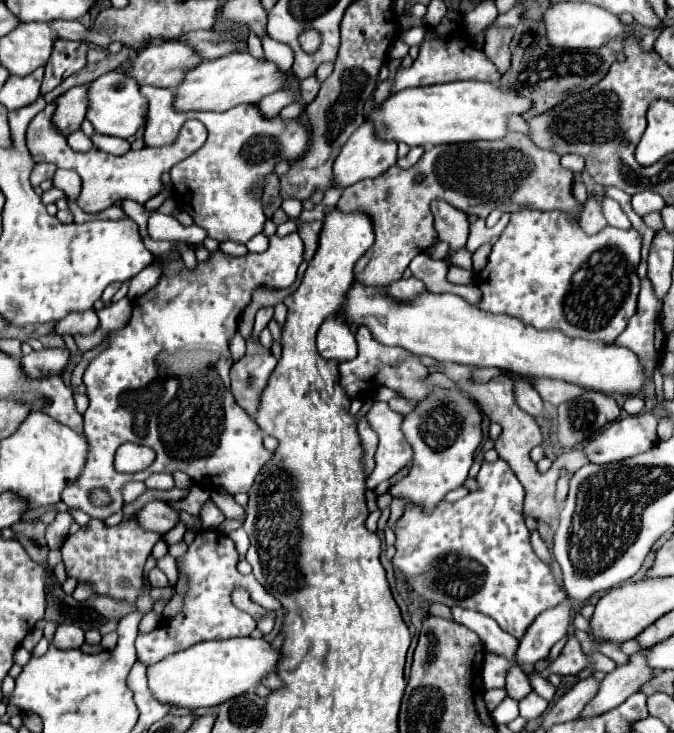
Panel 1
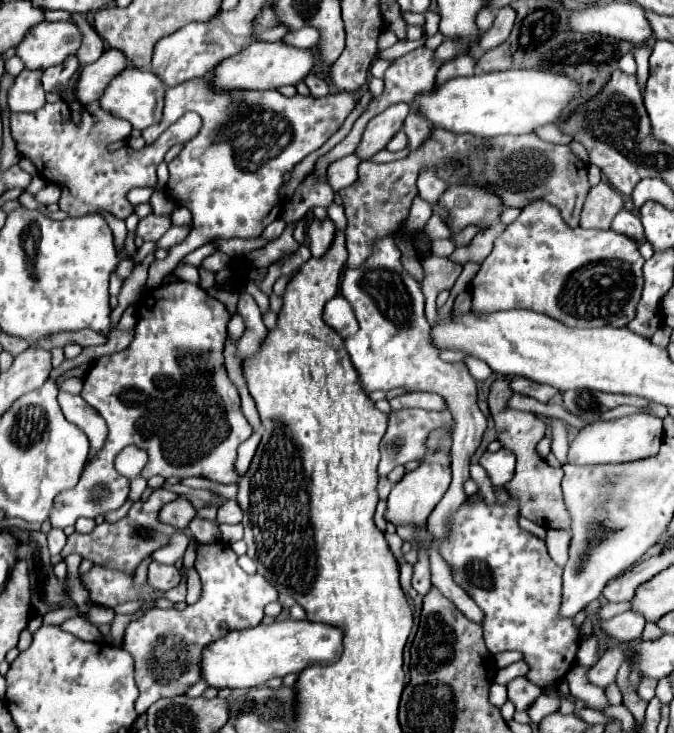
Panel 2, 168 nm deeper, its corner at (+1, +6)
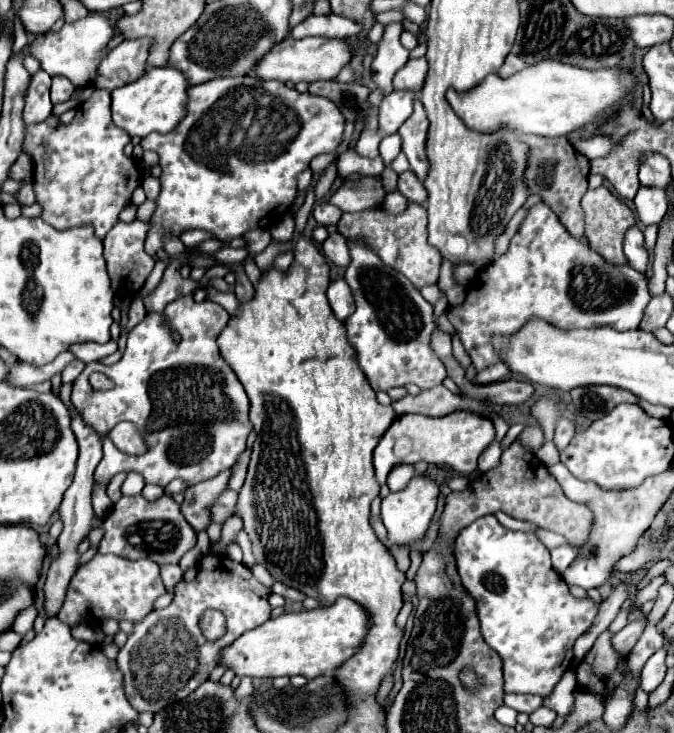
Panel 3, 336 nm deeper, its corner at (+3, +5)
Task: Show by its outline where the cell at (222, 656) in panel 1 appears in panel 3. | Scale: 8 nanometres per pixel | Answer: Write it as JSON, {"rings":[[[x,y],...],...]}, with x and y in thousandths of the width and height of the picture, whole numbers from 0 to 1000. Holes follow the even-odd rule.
{"rings":[[[501,816],[493,827],[469,829],[469,832],[448,832],[442,838],[418,838],[412,843],[401,843],[398,849],[386,851],[377,859],[362,862],[350,876],[335,881],[326,889],[326,906],[338,914],[347,914],[353,925],[371,922],[371,925],[409,925],[409,922],[439,922],[448,920],[457,928],[478,922],[484,917],[499,914],[507,903],[513,903],[528,884],[534,881],[540,862],[546,857],[546,840],[543,832],[537,832],[534,824],[516,816]]]}

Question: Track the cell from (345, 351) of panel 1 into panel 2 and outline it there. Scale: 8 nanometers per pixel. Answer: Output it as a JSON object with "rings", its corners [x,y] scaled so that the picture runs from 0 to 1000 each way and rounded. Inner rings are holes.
{"rings":[[[499,402],[496,408],[490,408],[484,413],[484,422],[481,422],[481,438],[496,446],[507,462],[513,462],[516,457],[528,454],[531,452],[531,438],[528,438],[528,430],[525,430],[525,422],[522,416],[513,411],[513,405],[507,402]]]}

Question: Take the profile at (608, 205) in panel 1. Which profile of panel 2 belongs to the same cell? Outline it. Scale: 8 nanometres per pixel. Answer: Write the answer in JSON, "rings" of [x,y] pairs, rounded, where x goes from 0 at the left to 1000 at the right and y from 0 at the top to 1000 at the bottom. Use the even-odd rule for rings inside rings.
{"rings":[[[935,288],[917,291],[917,296],[911,296],[911,302],[908,302],[908,315],[923,318],[923,321],[941,326],[947,334],[958,332],[958,321],[955,321],[955,310],[953,310],[953,304],[950,304],[950,296],[938,293]]]}

